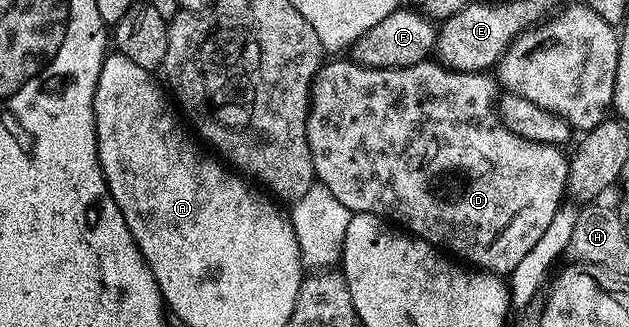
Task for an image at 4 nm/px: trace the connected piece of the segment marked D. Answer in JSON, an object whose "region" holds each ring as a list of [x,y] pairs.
{"region":[[[350,59],[330,61],[320,68],[309,86],[306,138],[308,150],[311,152],[314,180],[324,185],[328,193],[333,195],[333,199],[337,199],[337,203],[341,203],[352,213],[372,213],[375,217],[384,218],[410,236],[434,245],[436,250],[446,251],[452,258],[476,270],[496,275],[510,274],[511,270],[517,267],[517,263],[521,263],[521,259],[529,255],[533,243],[537,243],[537,239],[545,235],[549,223],[553,223],[553,215],[559,209],[563,199],[561,197],[563,193],[565,195],[569,181],[568,154],[558,145],[526,141],[497,120],[496,105],[501,89],[490,72],[462,73],[456,69],[446,69],[431,59],[404,69],[370,69],[357,65]]]}

